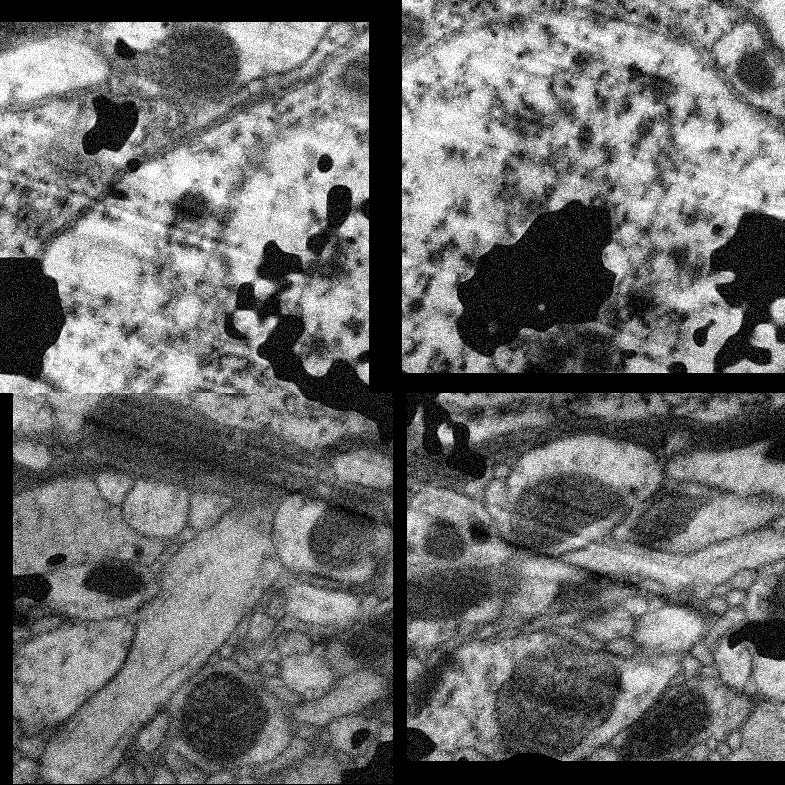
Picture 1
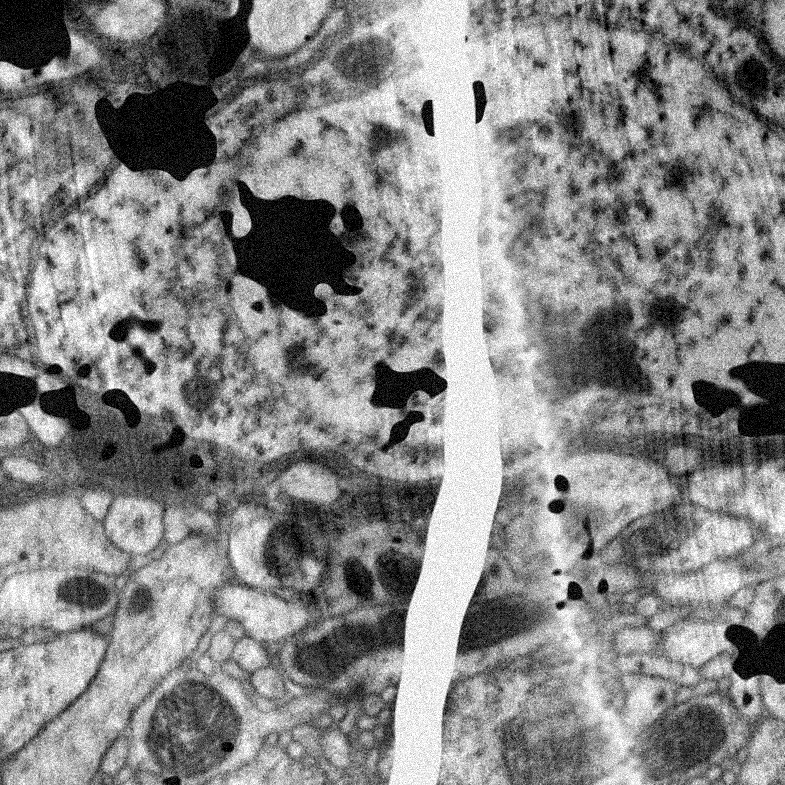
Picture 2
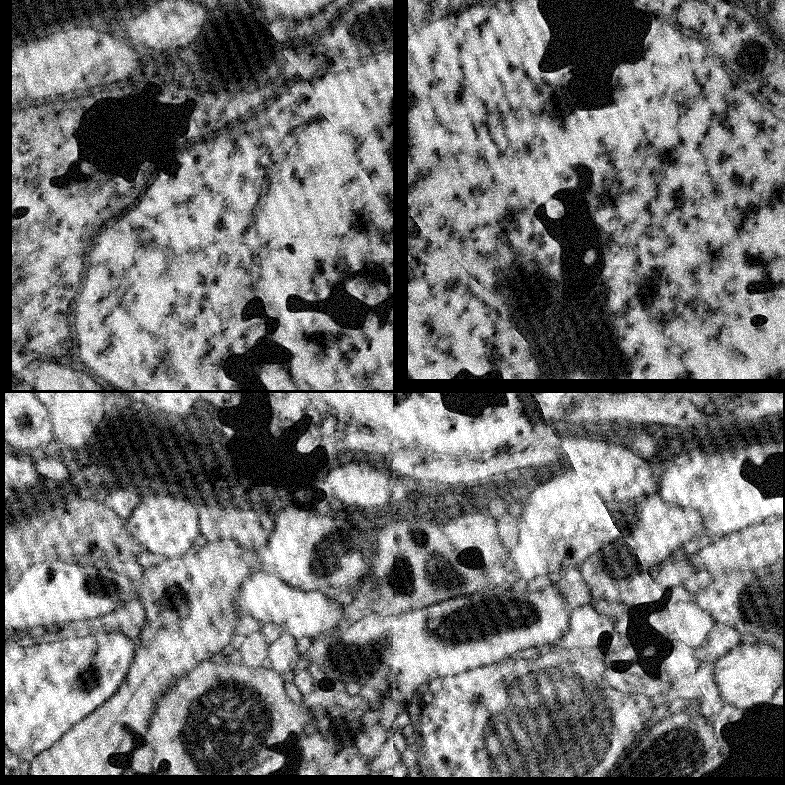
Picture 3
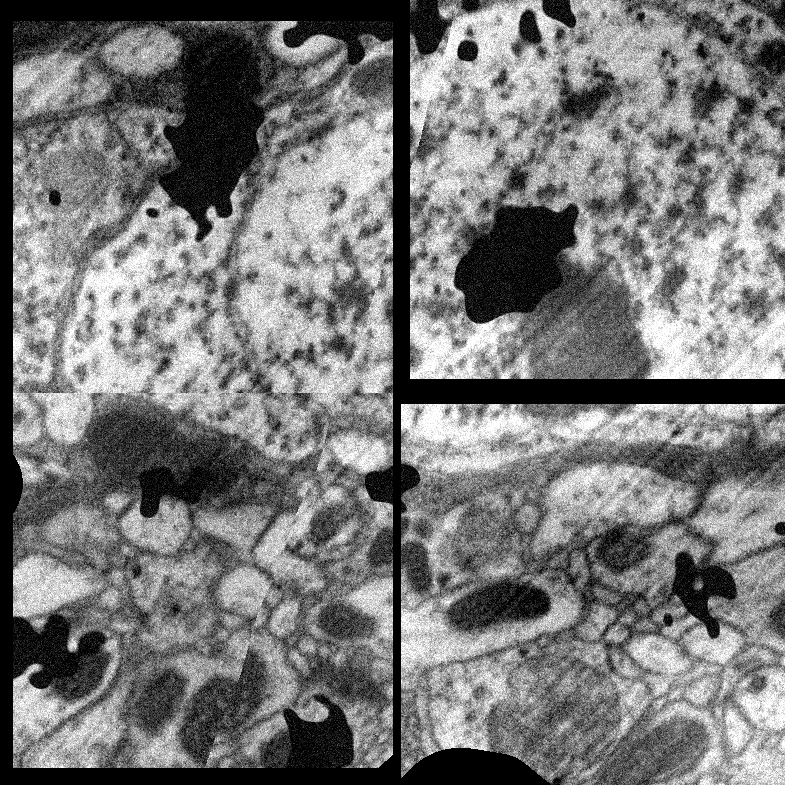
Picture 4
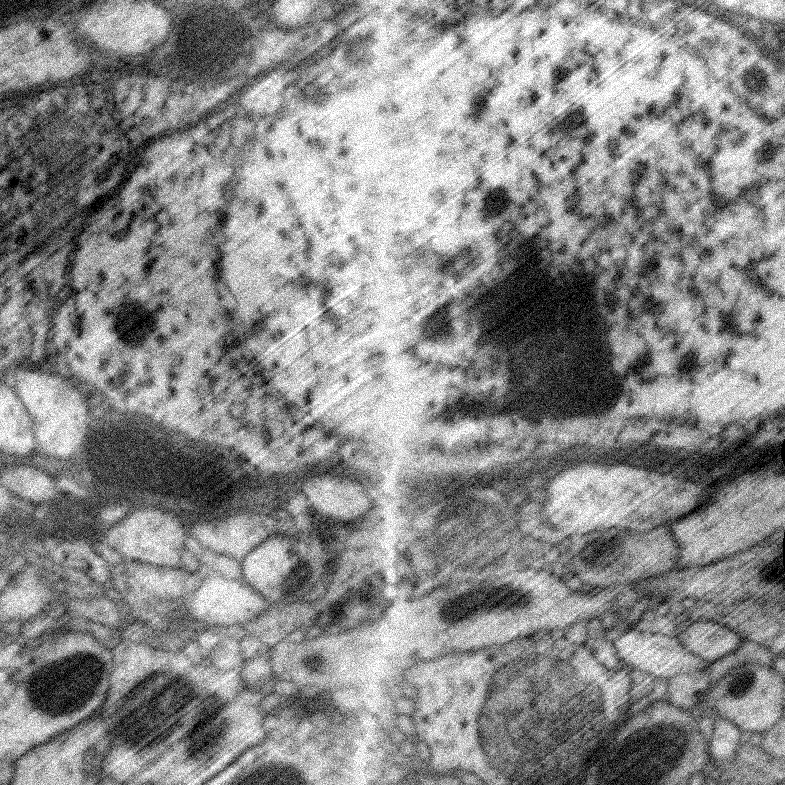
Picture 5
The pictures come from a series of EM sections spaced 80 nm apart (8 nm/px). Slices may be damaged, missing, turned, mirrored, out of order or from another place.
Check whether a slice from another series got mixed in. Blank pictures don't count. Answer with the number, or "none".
none

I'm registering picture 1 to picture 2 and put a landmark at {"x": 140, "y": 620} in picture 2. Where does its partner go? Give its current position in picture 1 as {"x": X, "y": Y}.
{"x": 167, "y": 609}

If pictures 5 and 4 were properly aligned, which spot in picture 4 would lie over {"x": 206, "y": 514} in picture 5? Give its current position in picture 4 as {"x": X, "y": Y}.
{"x": 213, "y": 506}

